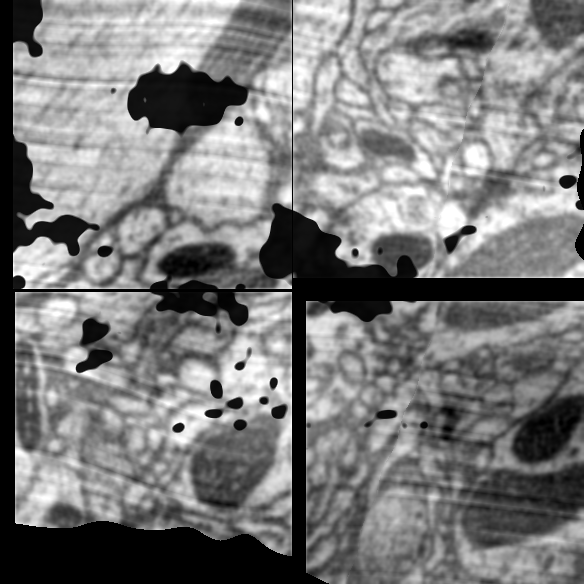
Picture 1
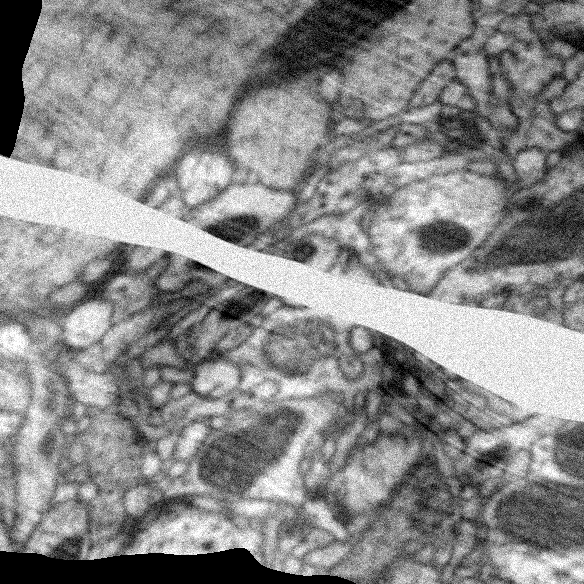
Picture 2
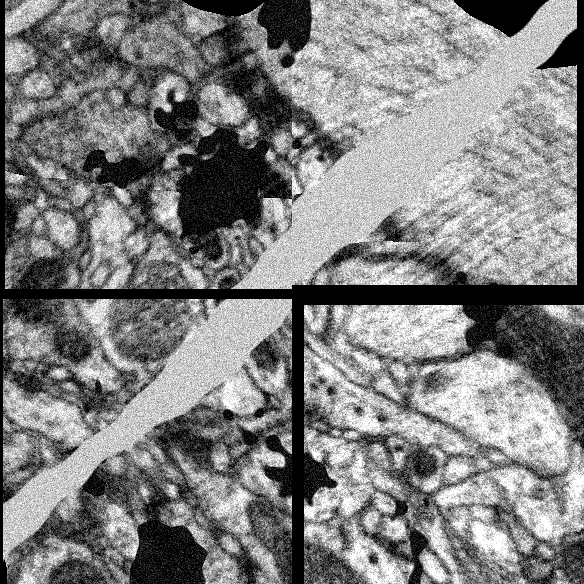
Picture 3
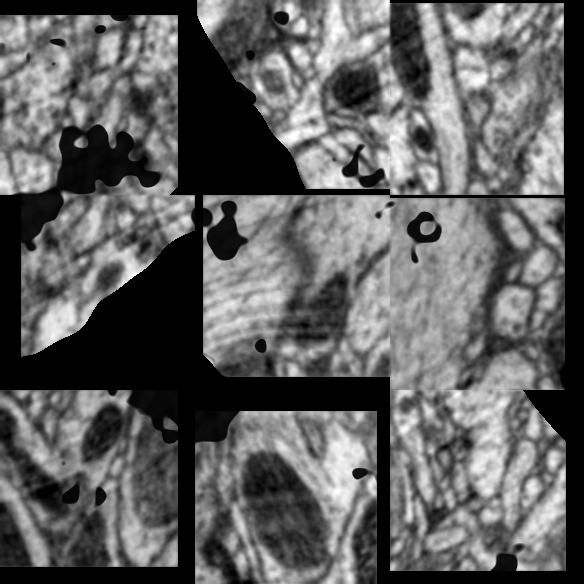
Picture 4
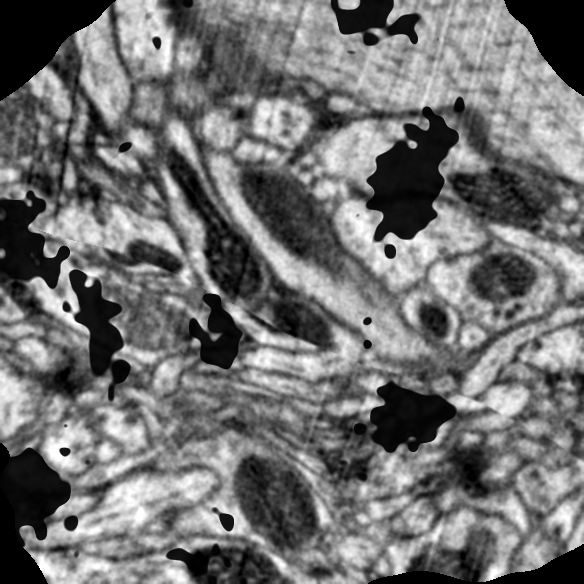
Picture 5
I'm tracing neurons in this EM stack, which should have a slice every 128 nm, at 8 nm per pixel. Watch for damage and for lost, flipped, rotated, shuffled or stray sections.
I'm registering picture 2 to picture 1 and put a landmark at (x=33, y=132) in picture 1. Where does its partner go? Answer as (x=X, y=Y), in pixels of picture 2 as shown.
(x=97, y=43)

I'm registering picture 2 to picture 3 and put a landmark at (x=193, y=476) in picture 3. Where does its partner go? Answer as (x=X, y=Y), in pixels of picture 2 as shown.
(x=405, y=375)

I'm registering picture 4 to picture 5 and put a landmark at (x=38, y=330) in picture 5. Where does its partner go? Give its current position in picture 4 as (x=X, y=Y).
(x=411, y=392)

